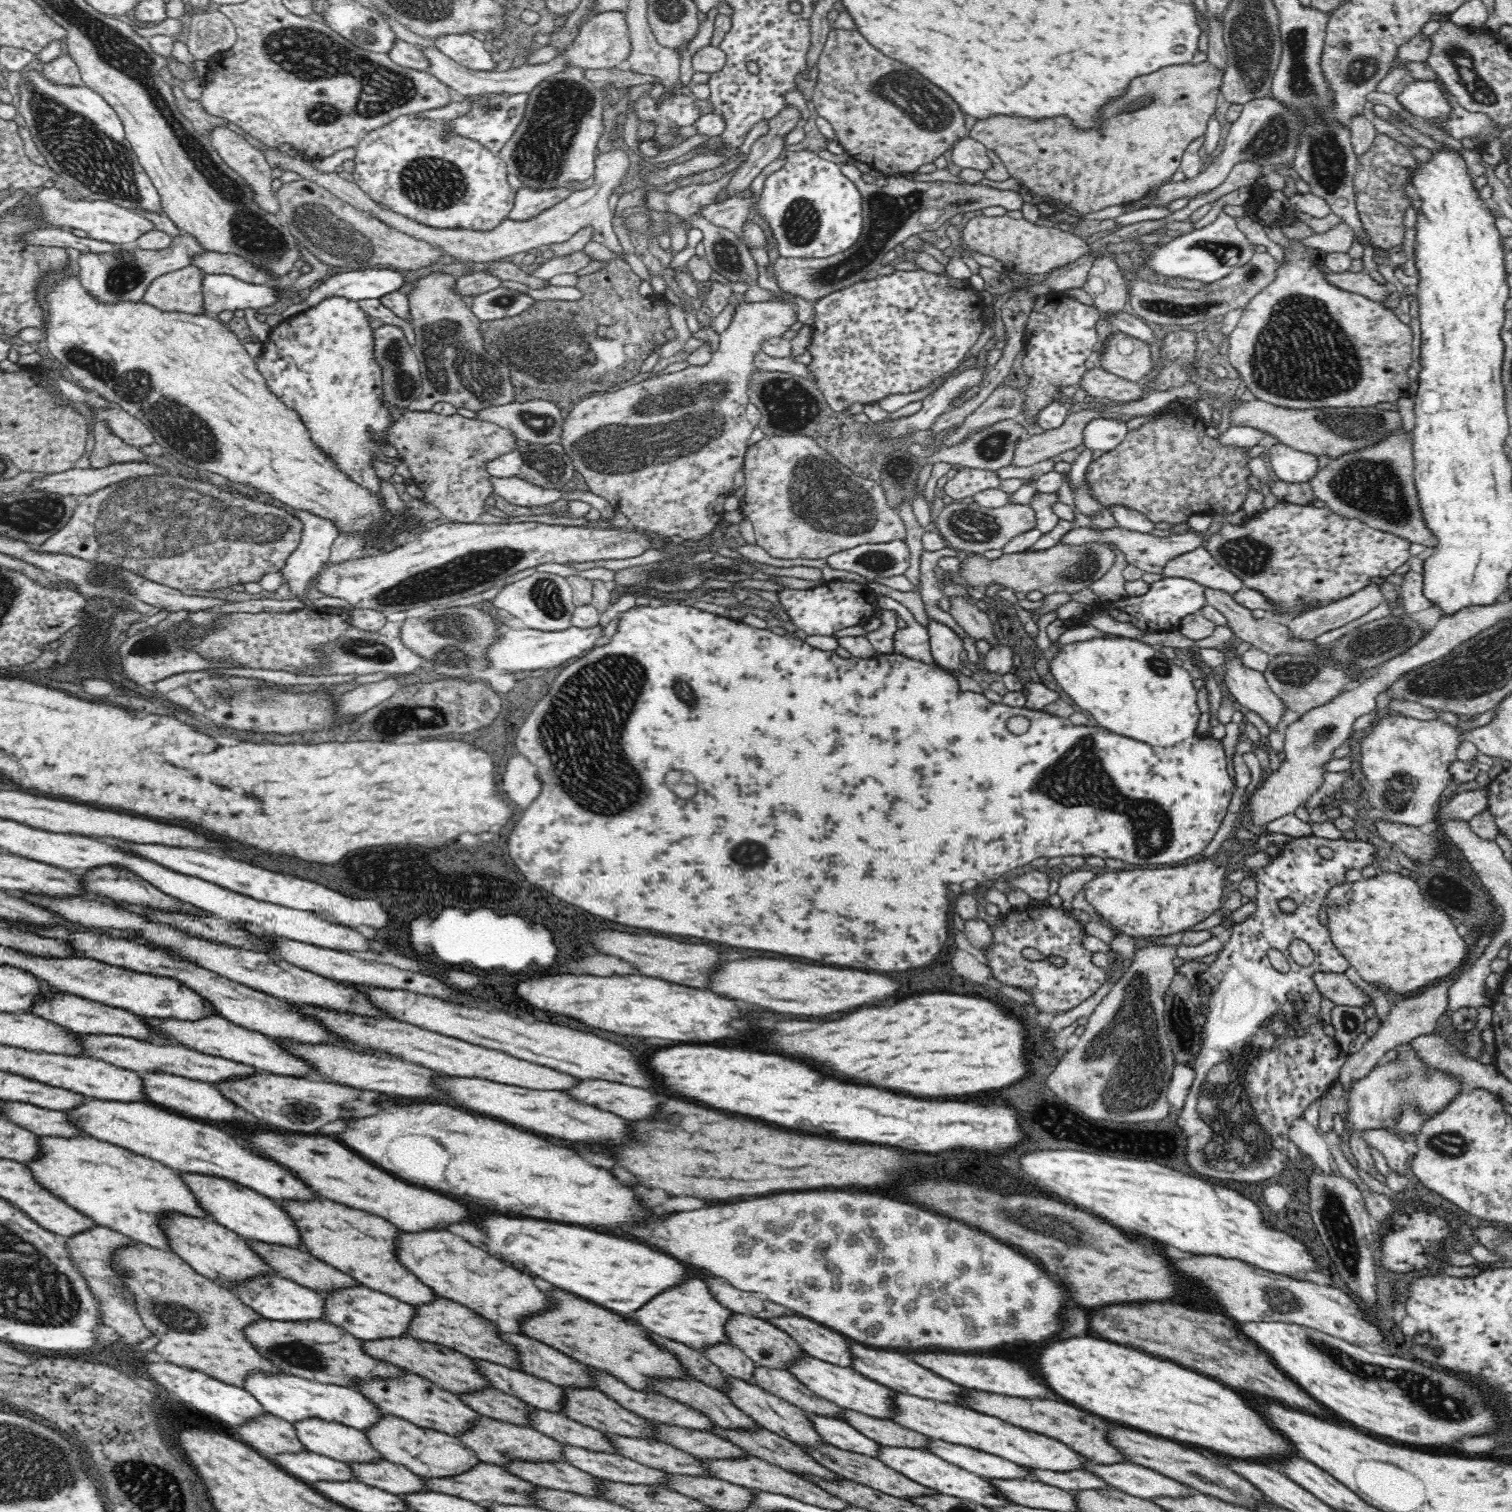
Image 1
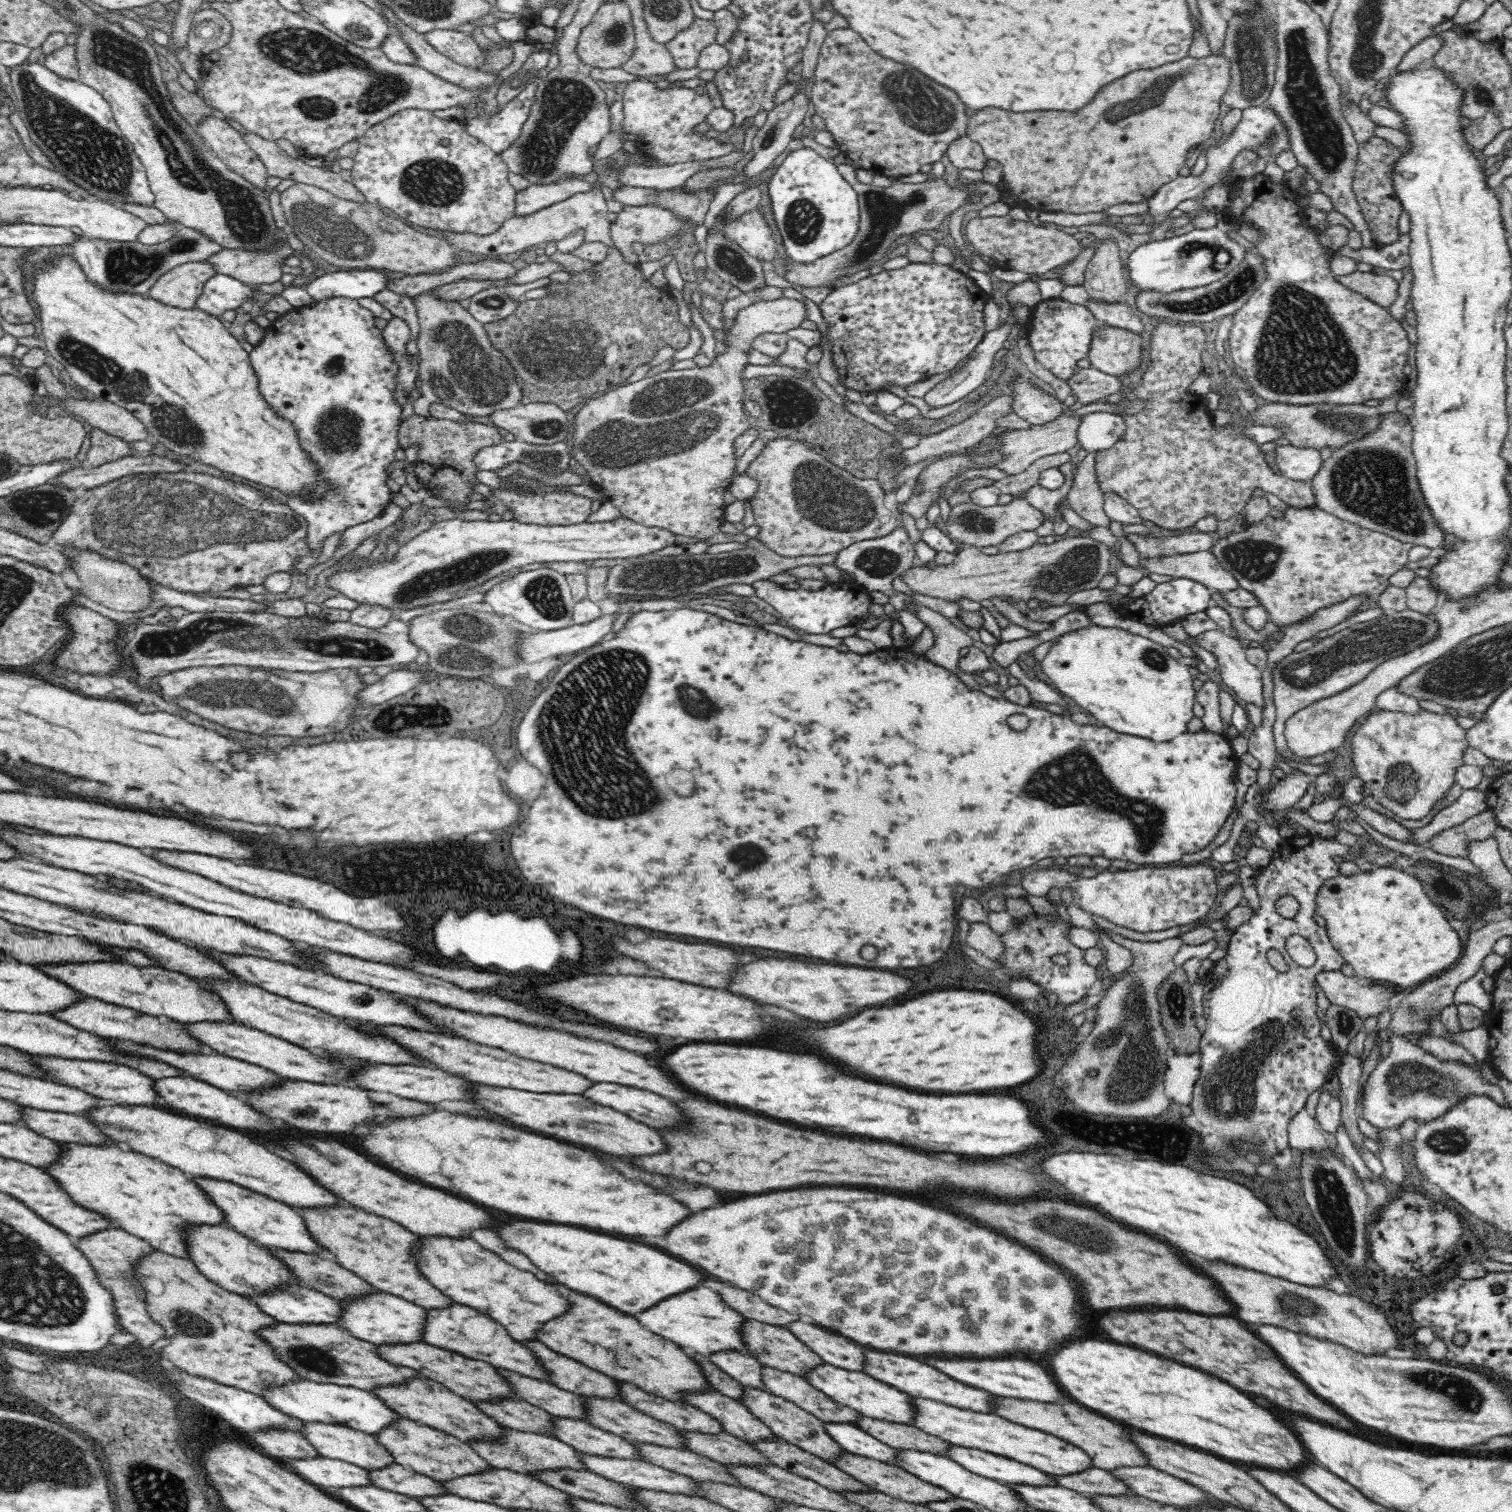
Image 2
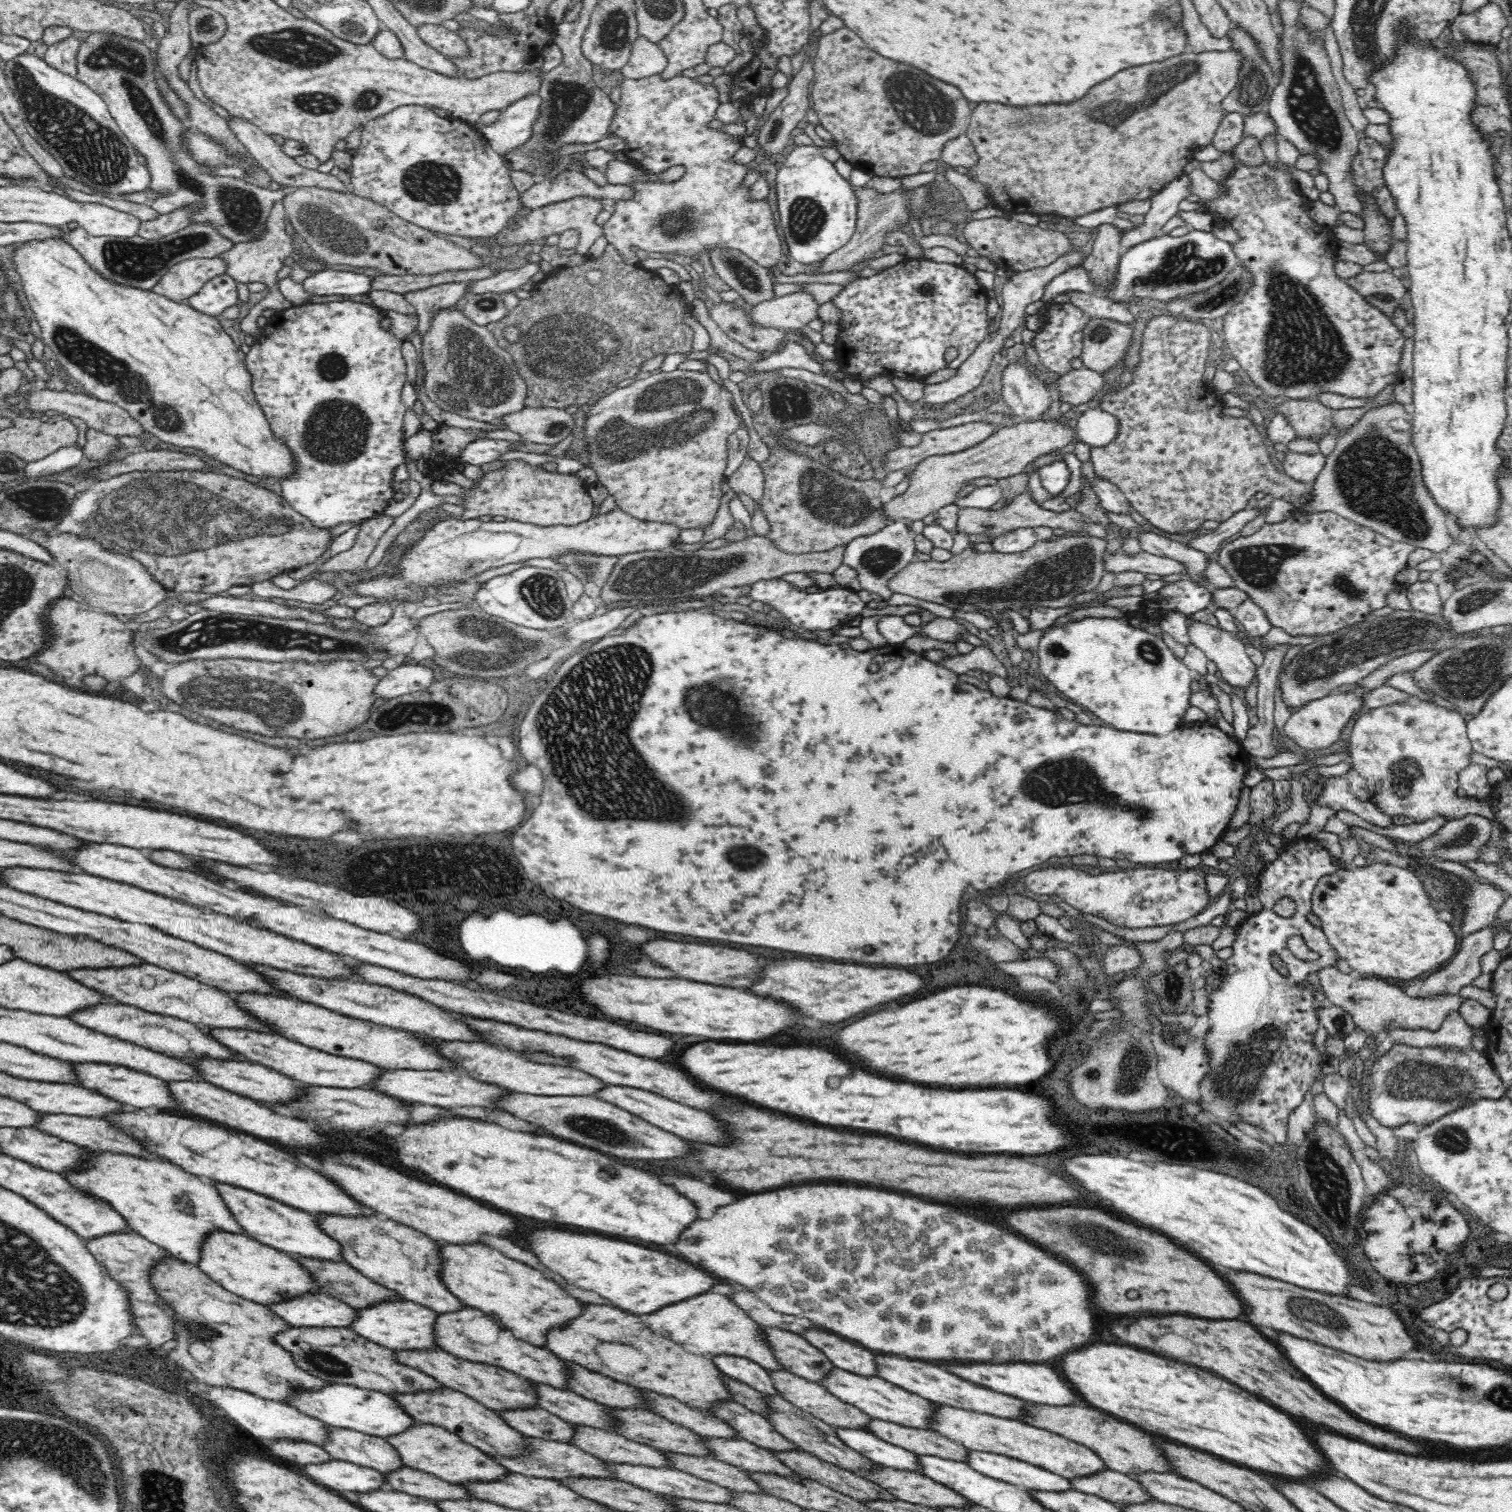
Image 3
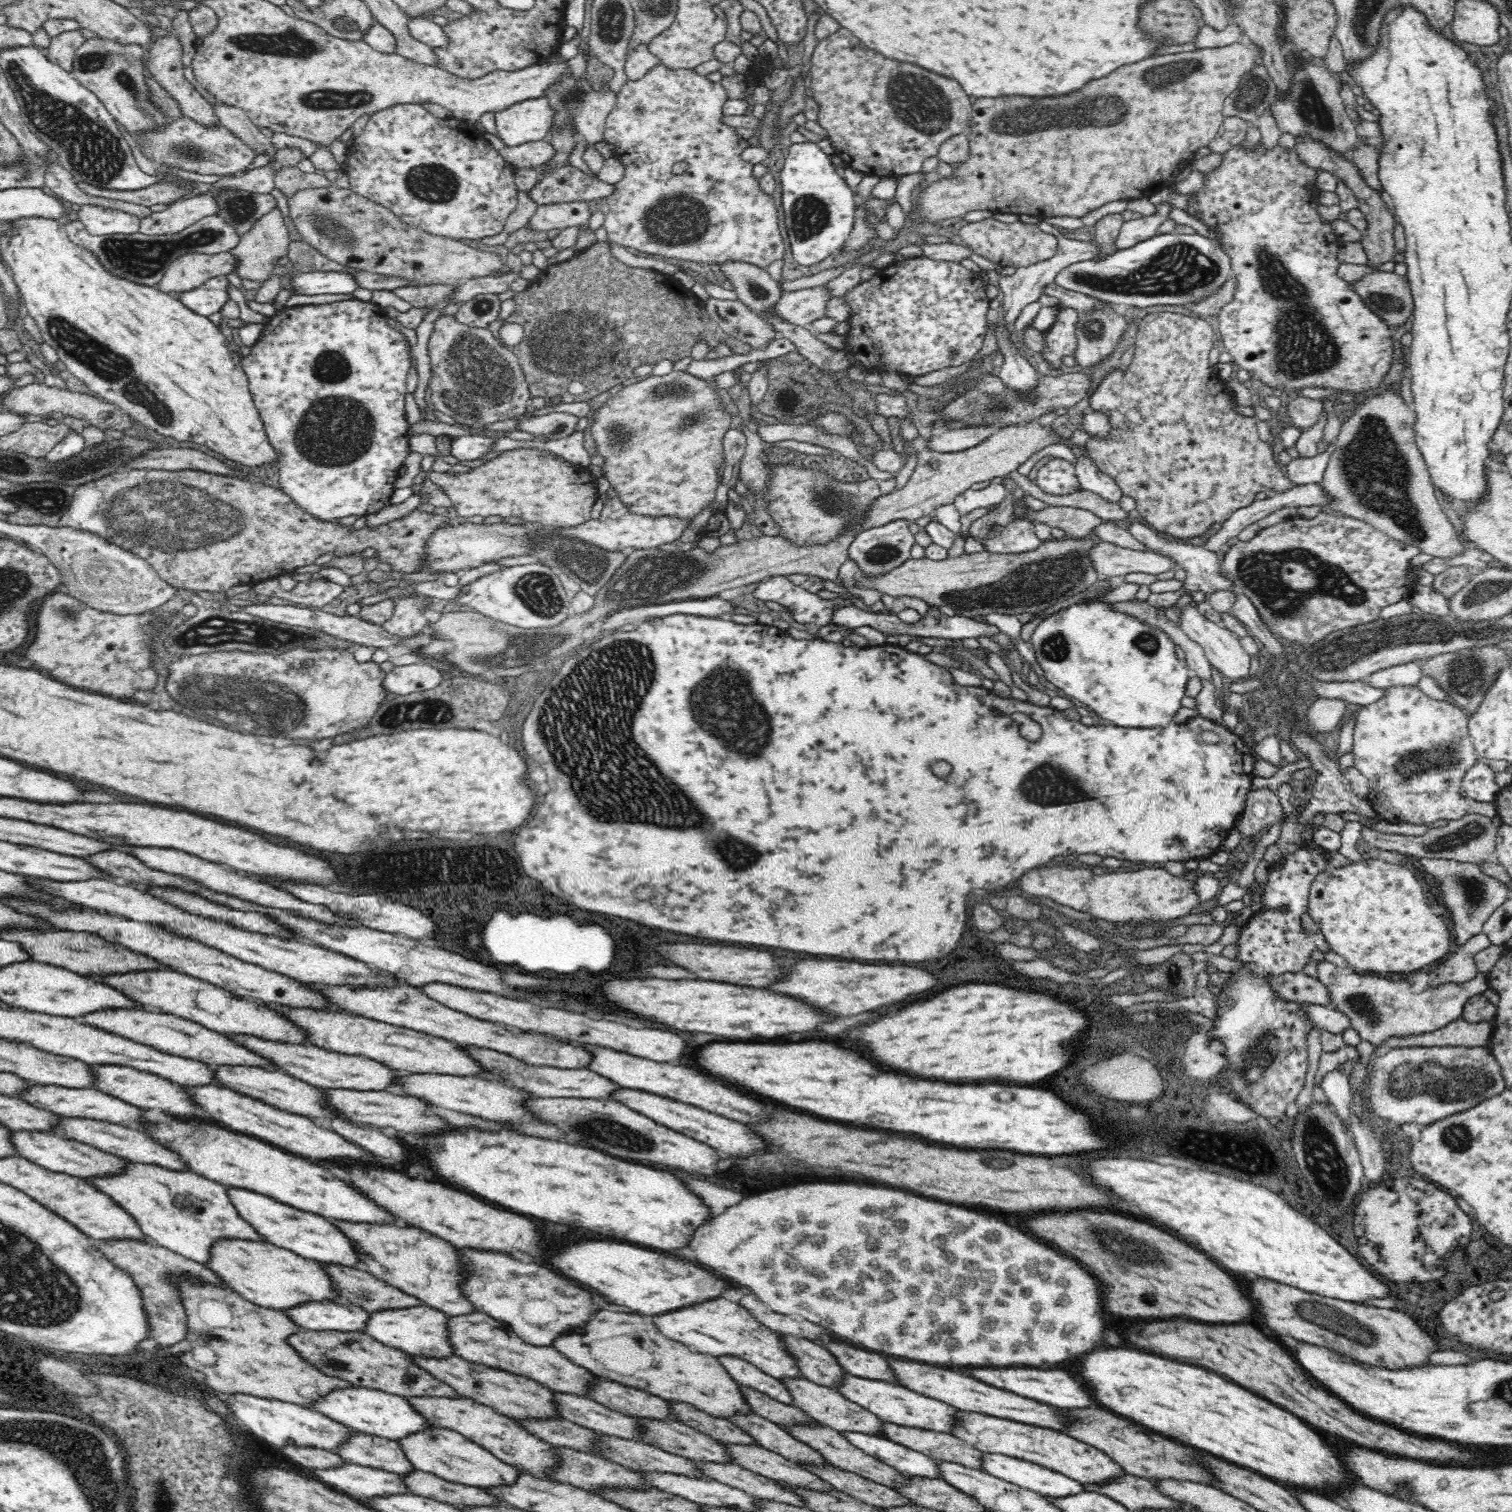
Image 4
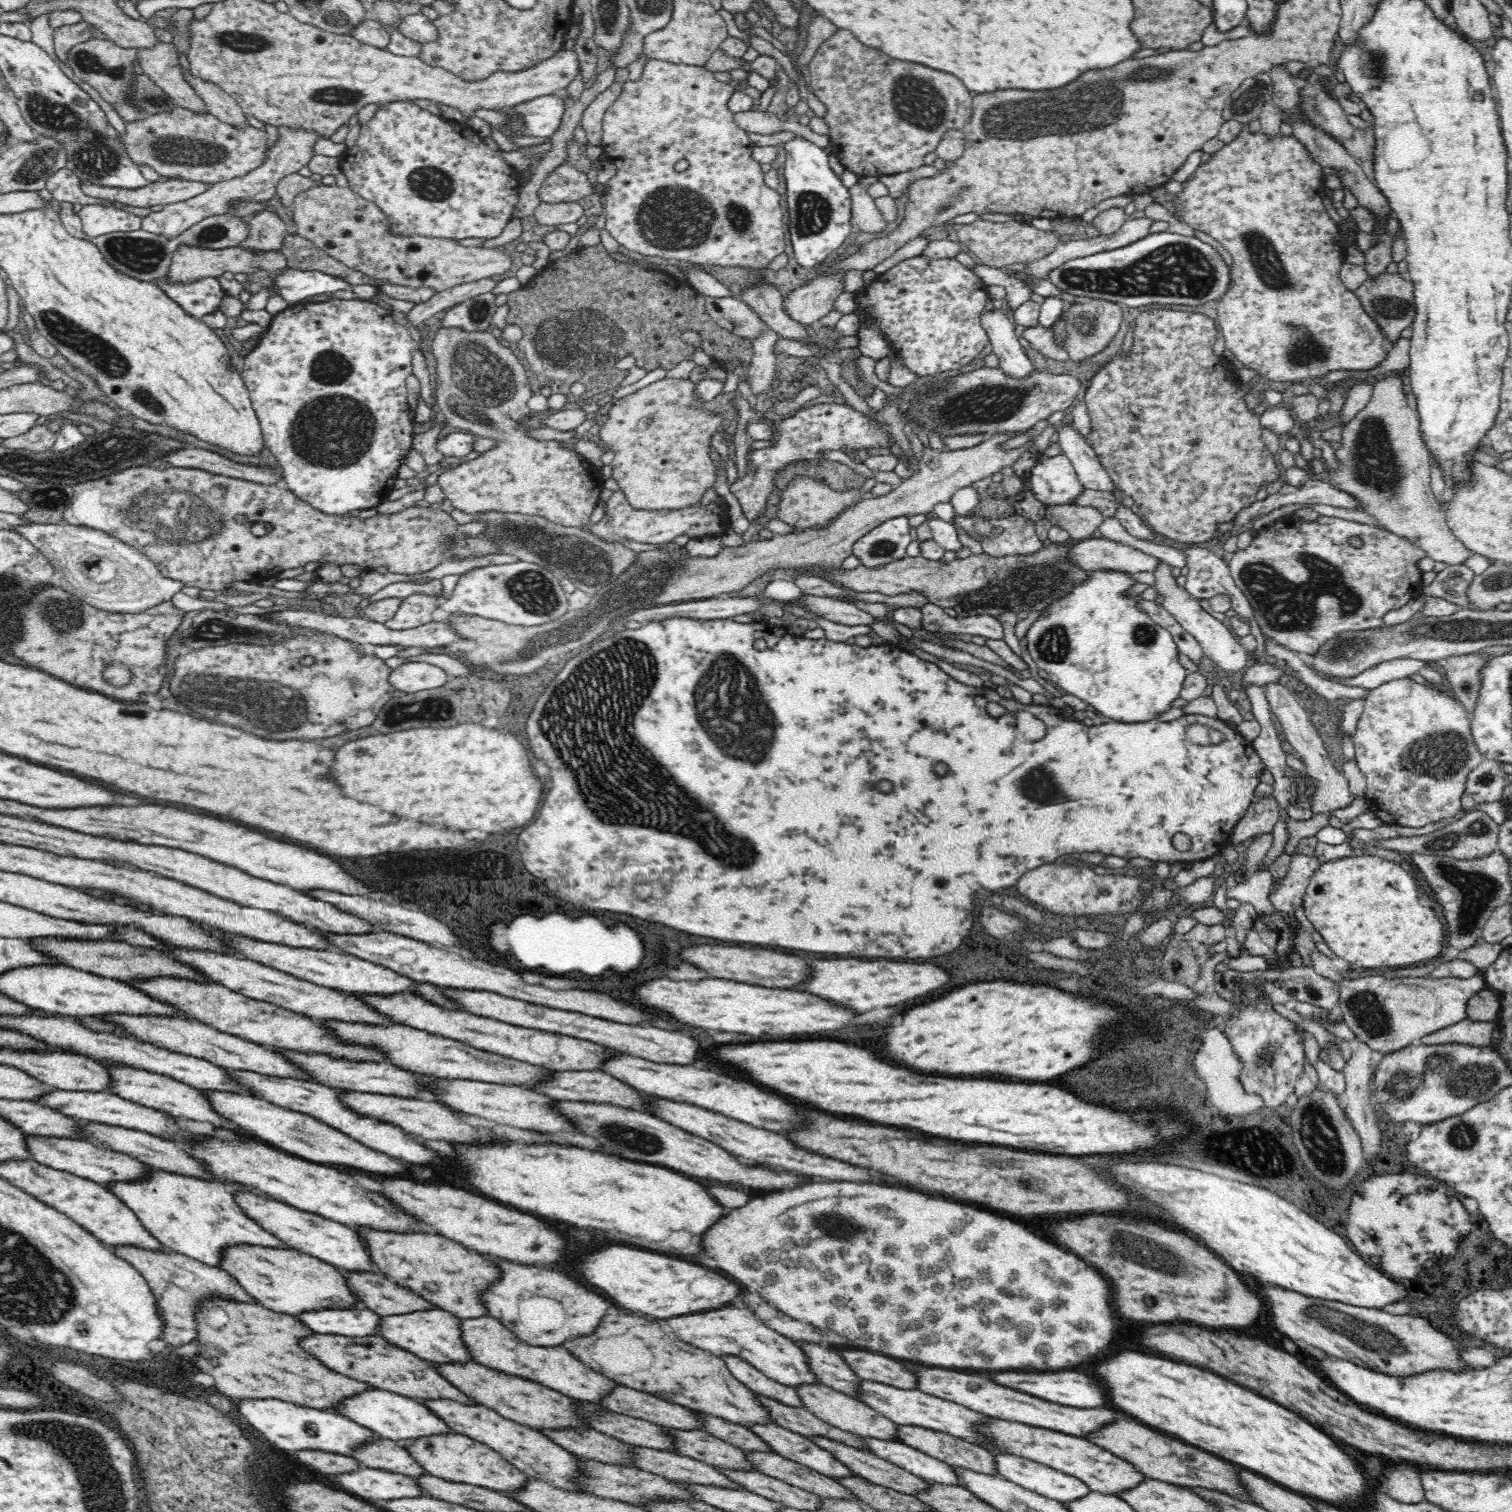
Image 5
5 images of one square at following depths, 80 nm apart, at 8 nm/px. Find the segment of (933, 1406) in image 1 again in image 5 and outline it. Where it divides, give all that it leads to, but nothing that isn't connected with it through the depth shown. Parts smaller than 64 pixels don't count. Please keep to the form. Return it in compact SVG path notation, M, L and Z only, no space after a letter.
M990 1418L990 1422L986 1426L982 1426L982 1433L988 1439L992 1439L992 1443L998 1449L1002 1449L1004 1453L1022 1456L1028 1460L1051 1466L1052 1469L1080 1479L1094 1492L1118 1497L1121 1492L1132 1490L1148 1480L1146 1475L1142 1475L1127 1460L1118 1458L1108 1450L1102 1450L1100 1446L1096 1446L1084 1438L1076 1438L1076 1436L1068 1436L1068 1434L1052 1432L1052 1430L1044 1430L1044 1428L1024 1426L1020 1422L996 1420L996 1418Z

